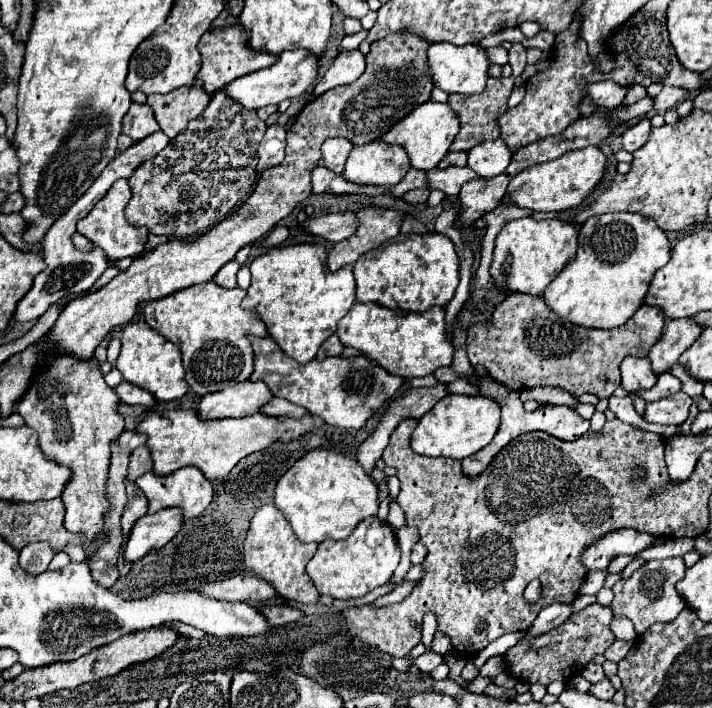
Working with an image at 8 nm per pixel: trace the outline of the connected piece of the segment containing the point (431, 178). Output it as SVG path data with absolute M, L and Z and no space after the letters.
M450 166L450 168L436 168L436 170L428 170L426 172L426 184L430 190L442 190L446 196L458 196L460 186L468 180L474 180L476 174L474 170L466 168L458 168L458 166Z

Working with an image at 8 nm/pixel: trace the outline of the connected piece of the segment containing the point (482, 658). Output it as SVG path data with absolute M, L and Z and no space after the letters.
M524 630L514 632L514 634L500 636L498 640L490 642L490 646L486 646L482 652L478 652L478 654L474 656L474 664L480 668L488 658L492 658L492 656L504 656L504 652L506 652L508 648L512 648L512 646L514 646L518 640L522 640L522 638L524 638Z

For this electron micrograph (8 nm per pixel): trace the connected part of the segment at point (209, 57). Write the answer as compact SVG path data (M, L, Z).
M240 24L214 28L214 30L206 32L202 36L200 44L198 44L198 50L202 54L202 68L198 72L198 82L202 84L202 88L208 94L224 88L228 82L232 82L232 80L236 80L236 78L240 78L244 74L250 74L250 72L256 72L260 68L272 66L276 62L276 56L264 54L264 52L254 52L248 46L248 32Z

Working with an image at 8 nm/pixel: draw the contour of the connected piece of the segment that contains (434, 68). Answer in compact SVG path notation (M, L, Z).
M450 42L430 44L428 48L428 64L438 88L448 94L480 94L486 88L490 60L482 46L452 46Z

